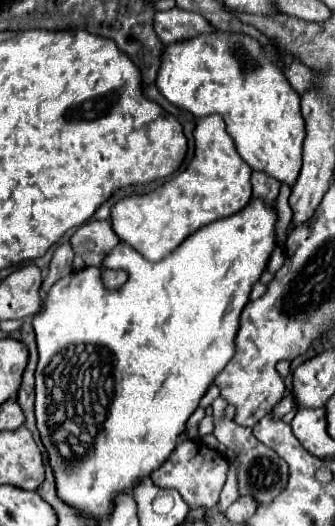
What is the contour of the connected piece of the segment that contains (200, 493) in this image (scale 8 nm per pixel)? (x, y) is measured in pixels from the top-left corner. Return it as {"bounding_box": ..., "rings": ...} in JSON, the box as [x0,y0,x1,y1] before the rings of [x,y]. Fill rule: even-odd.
{"bounding_box":[152,441,228,509],"rings":[[[180,441],[176,445],[176,449],[170,453],[170,457],[156,469],[152,471],[152,481],[160,487],[166,489],[178,489],[182,499],[194,509],[204,505],[206,509],[210,509],[212,505],[218,503],[220,491],[224,487],[226,481],[226,473],[228,473],[228,461],[226,457],[222,457],[218,451],[206,447],[200,441]]]}

